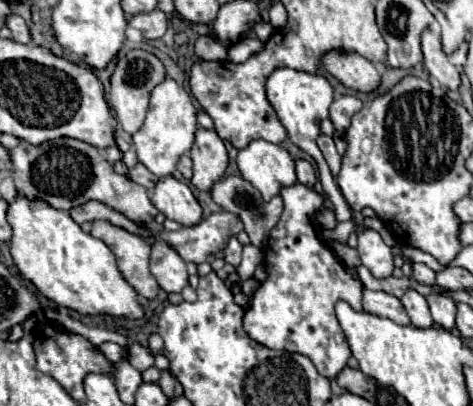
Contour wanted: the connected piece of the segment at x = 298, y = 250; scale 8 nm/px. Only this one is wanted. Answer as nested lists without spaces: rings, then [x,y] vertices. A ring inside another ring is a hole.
[[[294,184],[294,186],[282,188],[280,196],[284,200],[284,212],[282,212],[278,224],[274,226],[274,230],[270,232],[268,246],[266,246],[268,250],[264,250],[264,256],[266,256],[264,266],[266,266],[268,278],[252,294],[250,306],[242,320],[242,326],[244,326],[244,332],[248,334],[248,338],[252,338],[254,342],[260,342],[262,346],[268,346],[272,350],[304,354],[312,360],[312,364],[316,366],[316,370],[320,374],[324,374],[326,378],[334,378],[346,366],[346,360],[350,358],[350,346],[336,320],[334,304],[338,300],[344,300],[354,310],[362,310],[362,284],[358,278],[354,278],[348,272],[348,268],[322,242],[322,238],[312,222],[312,216],[318,210],[322,210],[322,202],[324,202],[322,196],[304,184]]]

